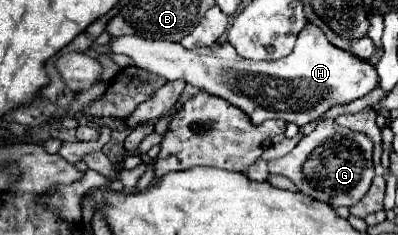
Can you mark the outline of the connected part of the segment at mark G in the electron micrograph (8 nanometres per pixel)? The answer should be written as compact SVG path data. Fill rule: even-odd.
M322 120L312 134L304 136L296 148L284 158L268 162L270 174L282 174L290 178L300 192L312 196L314 200L326 202L332 208L354 206L368 192L374 178L372 164L374 142L360 132L338 126L334 120Z

